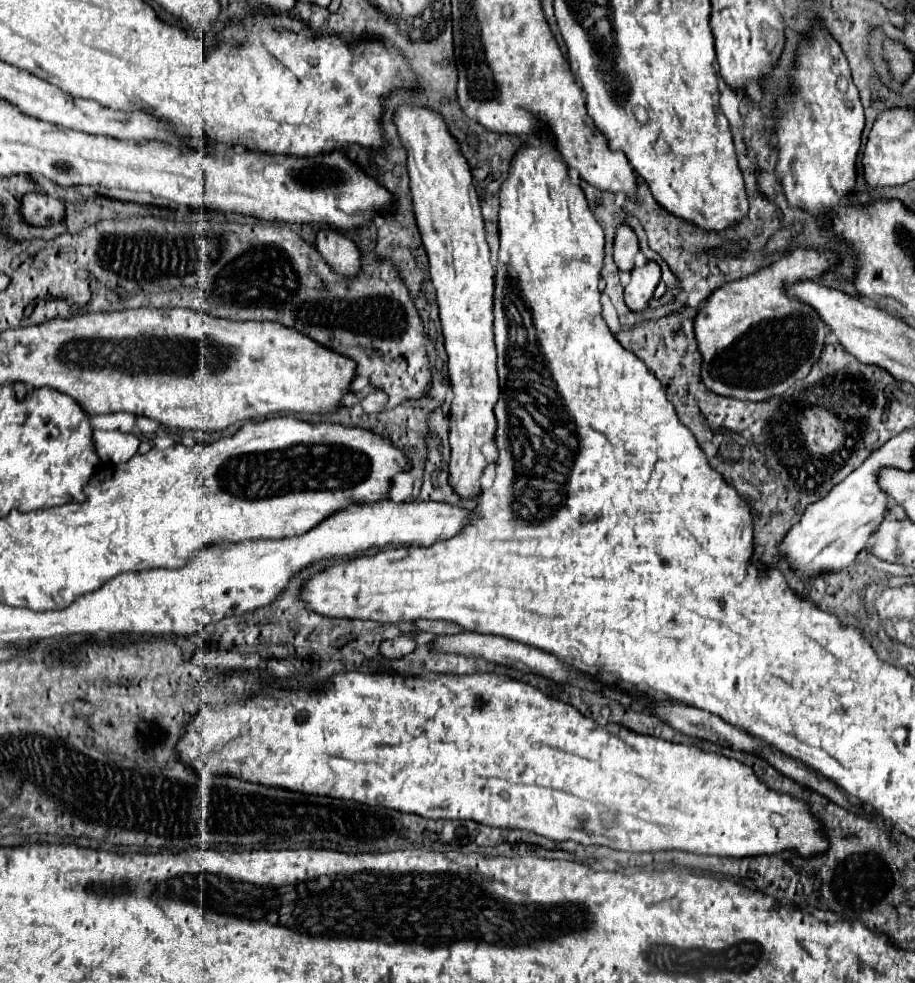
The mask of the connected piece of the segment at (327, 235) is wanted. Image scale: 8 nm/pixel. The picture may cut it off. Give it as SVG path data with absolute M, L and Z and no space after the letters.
M332 229L320 231L316 237L316 249L338 275L356 277L356 273L360 273L360 251L346 235Z

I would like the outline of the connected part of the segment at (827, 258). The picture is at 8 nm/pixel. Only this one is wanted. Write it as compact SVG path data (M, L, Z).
M794 249L782 255L772 265L768 265L764 271L716 289L716 293L708 297L706 305L698 311L694 319L698 349L704 355L704 361L702 361L704 385L718 395L734 397L740 401L766 401L770 397L776 397L788 391L788 387L792 387L798 379L804 379L810 373L810 367L820 357L820 351L828 337L828 329L810 305L790 299L782 287L794 281L818 279L824 273L824 269L832 267L834 263L836 263L836 257L830 251Z

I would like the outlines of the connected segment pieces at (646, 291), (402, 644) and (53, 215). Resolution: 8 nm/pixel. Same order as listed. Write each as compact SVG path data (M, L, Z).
M646 261L644 267L634 267L630 271L630 283L624 289L624 299L632 311L646 309L648 299L660 283L660 275L660 265L656 261Z
M398 635L394 639L386 639L380 645L380 653L386 659L400 659L400 657L412 653L414 647L416 647L416 641L412 635Z
M32 191L22 199L22 217L30 225L56 225L64 219L64 203L48 193Z

